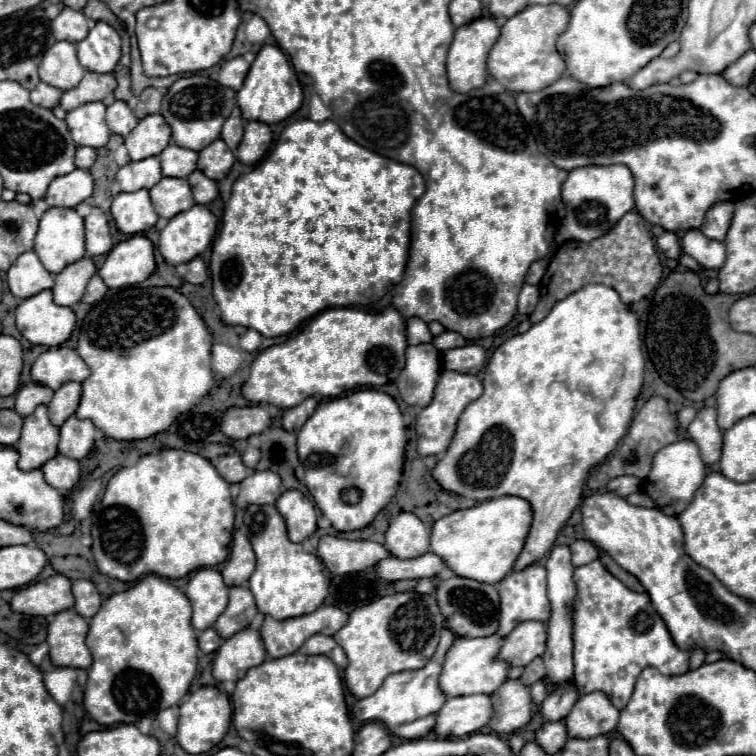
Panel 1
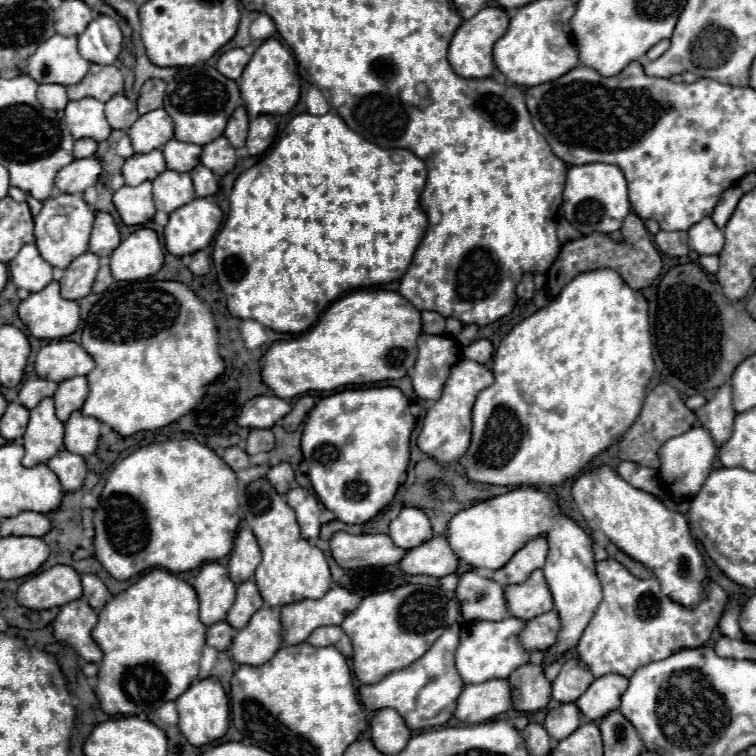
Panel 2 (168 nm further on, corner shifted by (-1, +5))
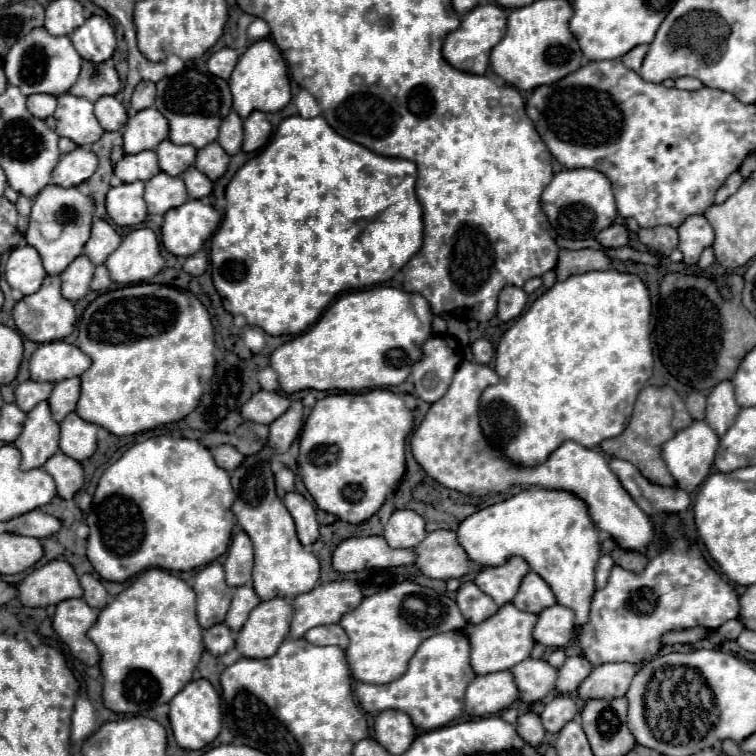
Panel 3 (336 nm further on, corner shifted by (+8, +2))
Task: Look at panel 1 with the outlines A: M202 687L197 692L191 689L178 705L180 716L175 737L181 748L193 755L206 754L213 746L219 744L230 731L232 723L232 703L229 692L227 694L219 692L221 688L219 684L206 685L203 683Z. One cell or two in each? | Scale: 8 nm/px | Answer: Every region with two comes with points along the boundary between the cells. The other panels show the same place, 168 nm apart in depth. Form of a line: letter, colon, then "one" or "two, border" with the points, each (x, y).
A: one

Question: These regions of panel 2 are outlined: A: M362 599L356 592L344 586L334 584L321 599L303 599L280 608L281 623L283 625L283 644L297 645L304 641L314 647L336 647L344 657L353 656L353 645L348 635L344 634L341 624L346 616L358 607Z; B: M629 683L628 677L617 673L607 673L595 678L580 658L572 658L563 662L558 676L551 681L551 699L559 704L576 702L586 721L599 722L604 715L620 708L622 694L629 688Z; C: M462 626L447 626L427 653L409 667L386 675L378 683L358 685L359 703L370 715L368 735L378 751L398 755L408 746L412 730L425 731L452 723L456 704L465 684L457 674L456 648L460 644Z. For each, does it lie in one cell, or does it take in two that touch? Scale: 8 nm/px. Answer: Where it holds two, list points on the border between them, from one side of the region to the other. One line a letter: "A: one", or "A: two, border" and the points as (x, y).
A: two, border (340, 626), (335, 624), (318, 626), (307, 637), (307, 640)
B: two, border (594, 677), (593, 681), (576, 701)
C: two, border (371, 713), (379, 708), (393, 708), (411, 730)

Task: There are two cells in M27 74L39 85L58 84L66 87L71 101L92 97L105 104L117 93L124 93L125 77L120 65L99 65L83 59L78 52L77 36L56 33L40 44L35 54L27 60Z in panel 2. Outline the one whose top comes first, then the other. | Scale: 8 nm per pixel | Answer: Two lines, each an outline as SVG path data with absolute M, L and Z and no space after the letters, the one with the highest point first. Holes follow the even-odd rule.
M56 33L28 58L27 74L39 85L58 84L68 88L86 76L90 65L78 52L77 36Z
M91 63L86 76L76 85L68 86L67 94L71 101L92 97L105 104L117 93L124 93L124 84L125 77L118 63Z

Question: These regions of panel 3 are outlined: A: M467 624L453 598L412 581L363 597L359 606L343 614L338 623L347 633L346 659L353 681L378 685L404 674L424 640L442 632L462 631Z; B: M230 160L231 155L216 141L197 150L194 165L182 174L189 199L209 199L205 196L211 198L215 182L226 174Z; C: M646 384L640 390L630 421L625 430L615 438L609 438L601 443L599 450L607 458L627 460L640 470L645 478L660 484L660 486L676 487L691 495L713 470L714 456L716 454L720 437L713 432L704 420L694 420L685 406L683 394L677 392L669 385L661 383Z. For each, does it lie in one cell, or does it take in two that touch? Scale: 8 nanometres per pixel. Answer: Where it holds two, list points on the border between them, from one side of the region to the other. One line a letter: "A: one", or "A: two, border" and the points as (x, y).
A: one
B: two, border (193, 165), (204, 173), (214, 182)
C: two, border (694, 420), (661, 446), (660, 457), (676, 486)

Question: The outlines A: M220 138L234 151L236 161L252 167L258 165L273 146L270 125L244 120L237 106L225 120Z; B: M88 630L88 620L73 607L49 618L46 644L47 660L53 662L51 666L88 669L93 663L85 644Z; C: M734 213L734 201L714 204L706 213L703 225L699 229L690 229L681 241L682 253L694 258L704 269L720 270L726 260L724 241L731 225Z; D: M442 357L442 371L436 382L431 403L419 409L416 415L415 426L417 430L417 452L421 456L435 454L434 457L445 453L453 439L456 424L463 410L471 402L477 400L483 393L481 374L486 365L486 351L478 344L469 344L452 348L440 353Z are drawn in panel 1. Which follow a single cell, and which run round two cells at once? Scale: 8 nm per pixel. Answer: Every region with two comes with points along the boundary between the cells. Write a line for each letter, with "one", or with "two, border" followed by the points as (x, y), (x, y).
A: two, border (246, 121), (242, 137), (234, 151)
B: one
C: two, border (698, 230), (711, 239), (723, 242)
D: two, border (442, 369), (451, 369), (480, 376)

